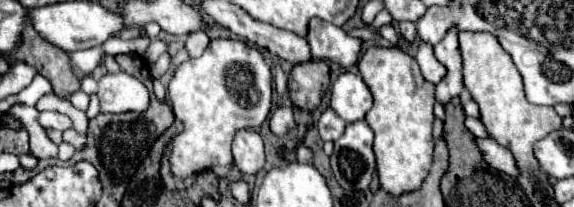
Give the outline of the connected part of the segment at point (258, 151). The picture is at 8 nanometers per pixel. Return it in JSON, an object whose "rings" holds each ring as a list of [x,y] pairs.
{"rings":[[[240,129],[232,141],[232,155],[236,167],[244,175],[258,173],[264,165],[264,145],[260,133],[252,129]]]}

